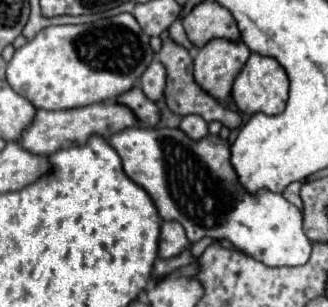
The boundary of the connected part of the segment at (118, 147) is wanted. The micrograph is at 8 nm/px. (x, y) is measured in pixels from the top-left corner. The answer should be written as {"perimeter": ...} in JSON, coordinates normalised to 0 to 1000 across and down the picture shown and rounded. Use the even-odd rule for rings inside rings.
{"perimeter":[[[384,417],[329,456],[354,502],[372,521],[384,573],[427,599],[463,645],[494,717],[537,717],[561,736],[579,788],[604,788],[622,769],[701,782],[720,808],[744,814],[768,840],[793,847],[811,866],[927,866],[945,847],[951,795],[921,756],[921,697],[884,664],[860,632],[817,619],[787,625],[787,638],[756,632],[732,599],[726,573],[707,554],[695,515],[695,469],[665,443],[628,443],[610,463],[579,456],[543,417]]]}

